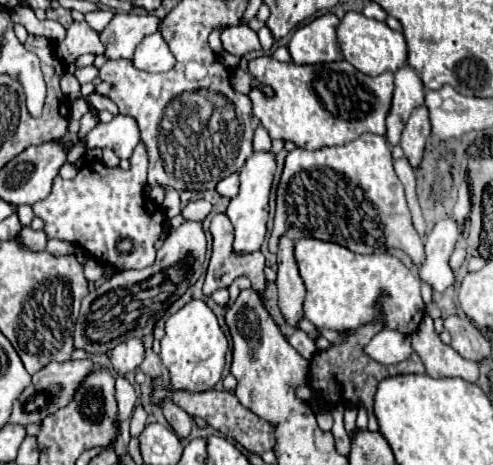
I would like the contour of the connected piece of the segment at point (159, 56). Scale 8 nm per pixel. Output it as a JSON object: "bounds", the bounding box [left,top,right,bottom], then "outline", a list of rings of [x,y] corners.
{"bounds":[133,32,175,72],"outline":[[[159,32],[149,34],[141,40],[133,54],[133,66],[145,72],[167,72],[175,64],[175,56],[169,52]]]}

